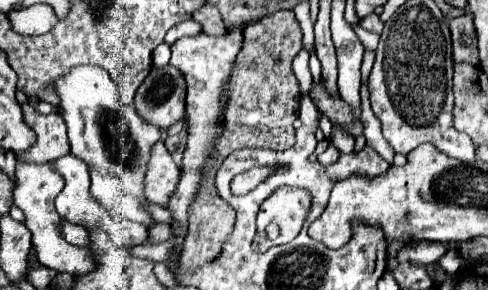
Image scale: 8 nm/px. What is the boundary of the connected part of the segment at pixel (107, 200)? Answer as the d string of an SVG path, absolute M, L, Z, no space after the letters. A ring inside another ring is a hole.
M72 68L68 76L56 80L56 92L62 100L60 106L68 128L70 152L88 164L92 196L116 218L128 218L146 226L154 224L152 216L144 208L148 202L144 196L144 176L148 172L150 150L162 138L160 128L144 122L132 106L120 102L116 84L102 68Z

